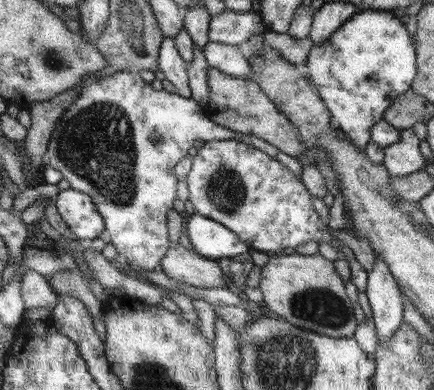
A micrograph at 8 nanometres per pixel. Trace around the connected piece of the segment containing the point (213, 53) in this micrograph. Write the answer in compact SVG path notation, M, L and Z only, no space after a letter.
M210 41L202 48L202 52L210 67L234 78L252 79L252 65L248 57L242 54L240 47Z

